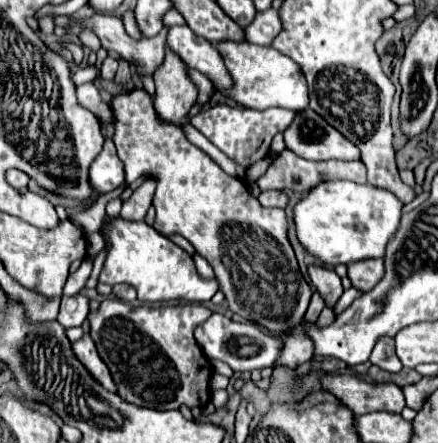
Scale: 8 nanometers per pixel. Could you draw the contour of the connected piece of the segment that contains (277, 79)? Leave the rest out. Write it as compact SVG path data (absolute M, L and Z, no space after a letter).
M223 41L217 45L217 49L221 51L225 65L235 83L229 91L223 91L227 97L257 111L263 111L269 107L283 107L299 113L307 109L309 93L307 93L305 77L301 75L301 67L297 67L297 63L293 63L289 57L281 55L273 47L261 47L253 43Z

